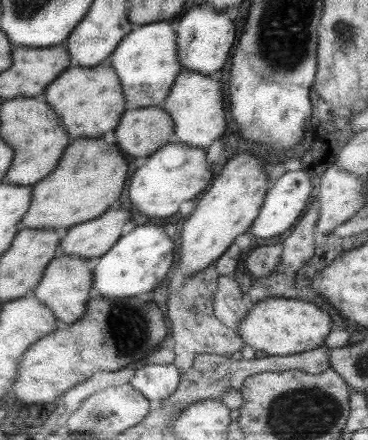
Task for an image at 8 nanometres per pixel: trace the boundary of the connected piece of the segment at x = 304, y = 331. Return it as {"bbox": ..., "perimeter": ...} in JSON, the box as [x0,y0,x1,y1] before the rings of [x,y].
{"bbox":[237,296,332,356],"perimeter":[[[276,296],[254,303],[237,324],[237,335],[245,344],[270,356],[288,356],[321,347],[331,330],[332,318],[324,308],[310,301]]]}

